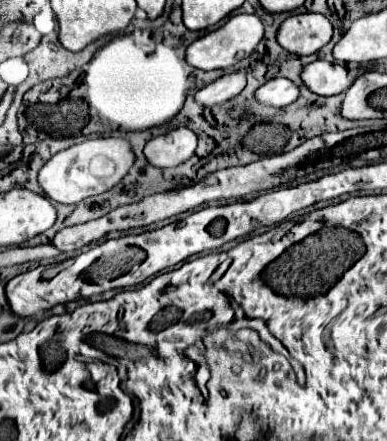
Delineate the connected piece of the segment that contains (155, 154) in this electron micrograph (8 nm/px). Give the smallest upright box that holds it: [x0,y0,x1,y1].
[143,127,197,169]

